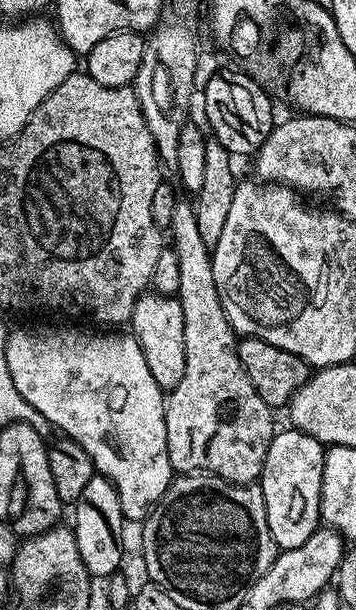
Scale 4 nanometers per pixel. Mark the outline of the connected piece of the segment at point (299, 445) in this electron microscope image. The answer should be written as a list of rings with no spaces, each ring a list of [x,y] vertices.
[[[287,428],[273,436],[258,478],[270,535],[280,551],[302,547],[302,543],[306,543],[306,539],[310,539],[310,535],[314,535],[322,525],[320,500],[326,447],[298,428]]]

